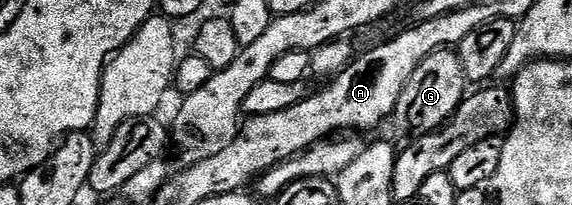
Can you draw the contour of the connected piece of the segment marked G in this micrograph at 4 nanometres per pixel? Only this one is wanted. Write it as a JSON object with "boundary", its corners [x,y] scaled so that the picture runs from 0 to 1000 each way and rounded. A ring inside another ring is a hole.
{"boundary":[[[781,239],[759,254],[727,332],[727,356],[720,361],[720,380],[701,449],[699,493],[694,498],[685,571],[687,600],[692,595],[713,663],[727,673],[760,644],[792,566],[813,483],[816,439],[818,395],[799,259]]]}

